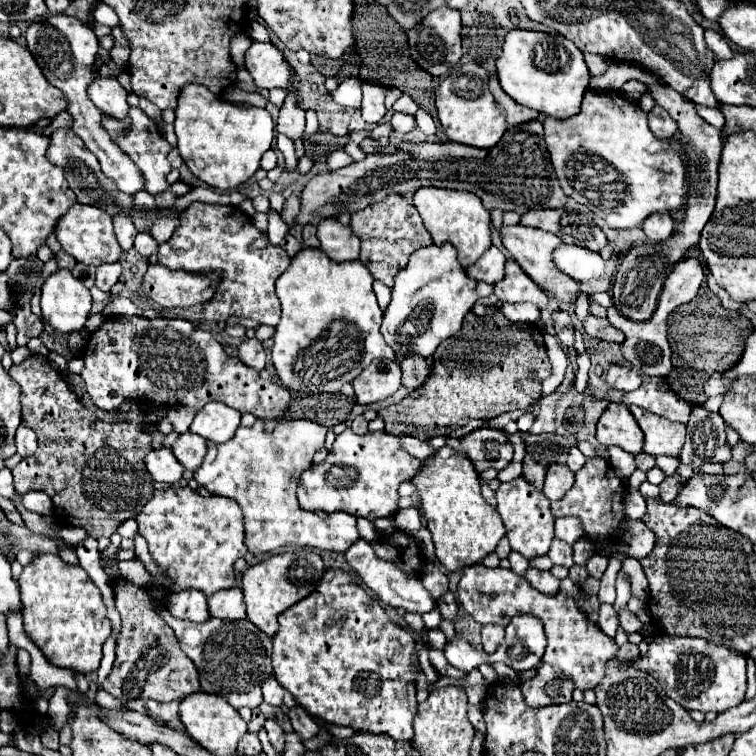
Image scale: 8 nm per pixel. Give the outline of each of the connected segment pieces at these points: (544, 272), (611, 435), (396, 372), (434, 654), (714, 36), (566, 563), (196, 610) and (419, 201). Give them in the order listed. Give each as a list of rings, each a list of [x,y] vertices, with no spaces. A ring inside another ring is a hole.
[[[504,226],[502,228],[502,244],[510,252],[510,256],[520,264],[520,268],[550,296],[554,296],[562,304],[576,304],[580,296],[580,284],[564,274],[556,264],[554,264],[554,250],[562,246],[562,240],[556,234],[550,234],[540,228],[526,228],[526,226]]]
[[[608,404],[596,428],[596,438],[604,446],[620,446],[630,454],[642,452],[644,434],[624,404]]]
[[[374,360],[352,382],[356,392],[356,404],[374,404],[386,400],[400,388],[400,366],[392,360]]]
[[[431,647],[429,659],[432,662],[432,666],[438,670],[438,674],[442,674],[442,676],[450,676],[450,678],[462,678],[464,676],[462,670],[458,670],[458,668],[454,668],[454,666],[448,664],[448,660],[444,658],[442,650],[436,650]]]
[[[706,30],[704,32],[704,40],[708,50],[716,56],[716,60],[728,60],[734,56],[732,48],[728,46],[728,42],[722,38],[722,34],[718,34],[716,30]]]
[[[558,540],[552,542],[552,548],[550,548],[548,556],[550,556],[550,560],[552,560],[556,566],[570,568],[570,566],[574,564],[574,560],[572,560],[572,548],[566,546],[564,542],[558,542]]]
[[[184,590],[182,594],[168,594],[166,606],[174,618],[202,624],[210,618],[206,596],[198,590]]]
[[[422,188],[414,194],[414,206],[420,212],[426,230],[432,236],[434,244],[450,242],[458,250],[458,262],[466,268],[472,266],[490,242],[490,212],[482,206],[476,194],[462,194],[460,190],[442,190],[442,188]]]

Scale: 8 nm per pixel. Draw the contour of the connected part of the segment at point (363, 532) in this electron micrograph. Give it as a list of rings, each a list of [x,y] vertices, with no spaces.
[[[358,518],[356,526],[358,526],[358,532],[360,532],[360,536],[362,536],[366,542],[372,542],[374,538],[378,538],[378,532],[376,532],[374,524],[372,524],[368,518]]]

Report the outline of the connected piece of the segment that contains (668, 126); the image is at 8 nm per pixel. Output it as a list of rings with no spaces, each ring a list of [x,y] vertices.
[[[658,104],[648,112],[648,124],[650,124],[650,130],[656,134],[656,138],[668,138],[668,136],[676,134],[676,130],[678,130],[678,124]]]

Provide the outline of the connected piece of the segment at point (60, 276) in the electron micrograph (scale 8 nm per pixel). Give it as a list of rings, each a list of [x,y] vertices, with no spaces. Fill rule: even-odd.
[[[56,270],[42,286],[42,318],[56,334],[80,332],[90,316],[88,288],[70,270]]]

